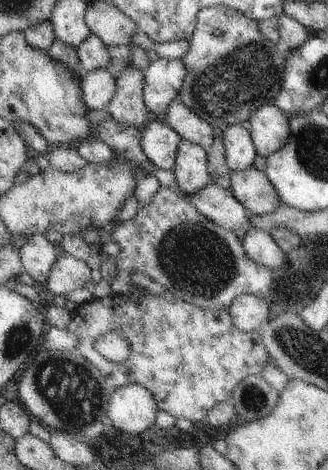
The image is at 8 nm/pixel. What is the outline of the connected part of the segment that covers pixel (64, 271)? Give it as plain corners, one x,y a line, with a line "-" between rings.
60,255
50,269
45,287
55,296
74,292
77,288
84,288
91,278
90,271
86,261
72,255

